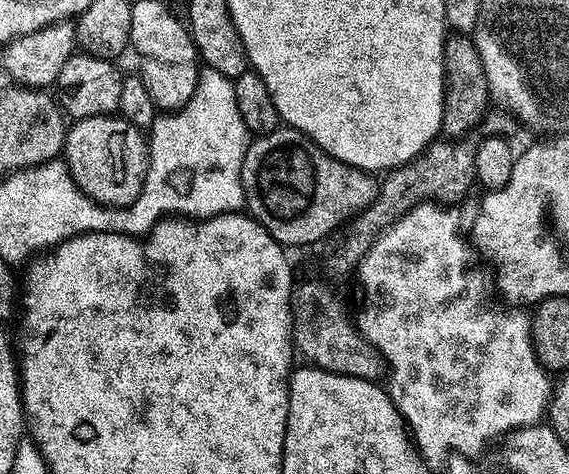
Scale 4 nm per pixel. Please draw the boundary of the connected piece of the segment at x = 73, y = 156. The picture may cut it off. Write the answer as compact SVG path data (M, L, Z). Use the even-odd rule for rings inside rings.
M117 114L73 120L65 133L63 159L83 194L102 208L126 208L139 198L145 185L149 169L147 136Z

